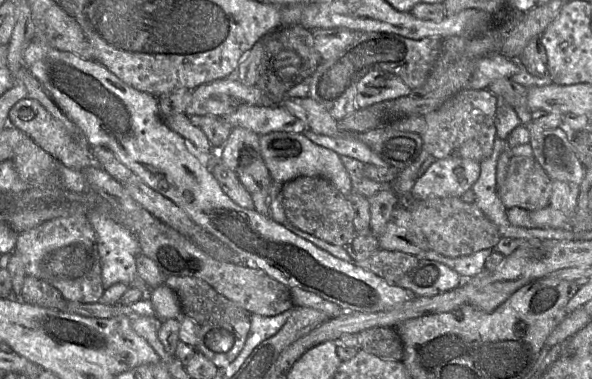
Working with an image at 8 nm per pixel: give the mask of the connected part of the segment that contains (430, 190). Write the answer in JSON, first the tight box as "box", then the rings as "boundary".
{"box":[411,158,480,200],"boundary":[[[466,158],[436,159],[411,189],[413,200],[461,197],[480,174],[480,162]]]}

